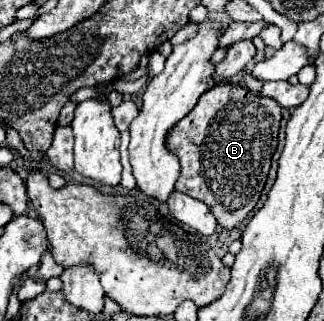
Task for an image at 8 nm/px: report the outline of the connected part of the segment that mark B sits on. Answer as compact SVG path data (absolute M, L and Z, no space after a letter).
M237 84L213 86L199 98L197 106L185 118L181 118L181 122L177 122L173 130L169 130L167 134L165 140L167 148L173 150L173 154L179 158L181 164L181 174L175 184L175 190L205 202L211 208L219 226L235 228L247 218L247 214L255 208L261 196L261 190L267 182L271 156L277 148L279 126L281 126L281 106L275 100L269 100Z

